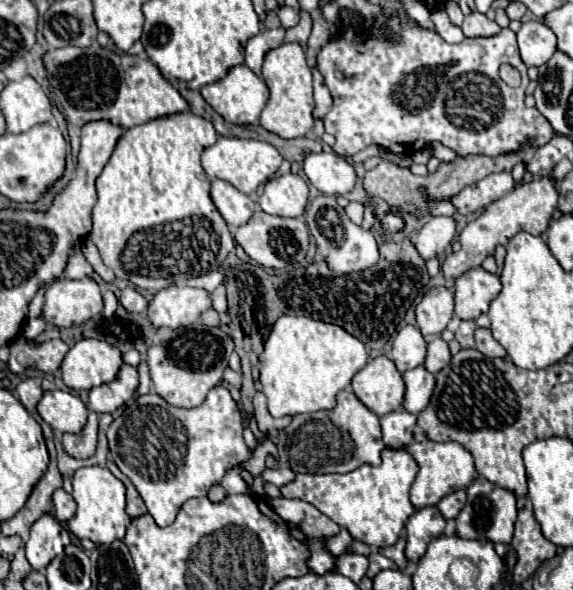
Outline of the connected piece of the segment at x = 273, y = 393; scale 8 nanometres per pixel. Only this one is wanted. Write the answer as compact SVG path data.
M282 315L278 319L264 343L264 351L258 357L262 393L268 399L268 411L272 417L284 415L298 415L298 413L312 413L322 409L332 409L336 405L336 393L350 387L352 377L368 363L368 351L360 339L350 335L338 325L316 321L310 317L292 317Z

